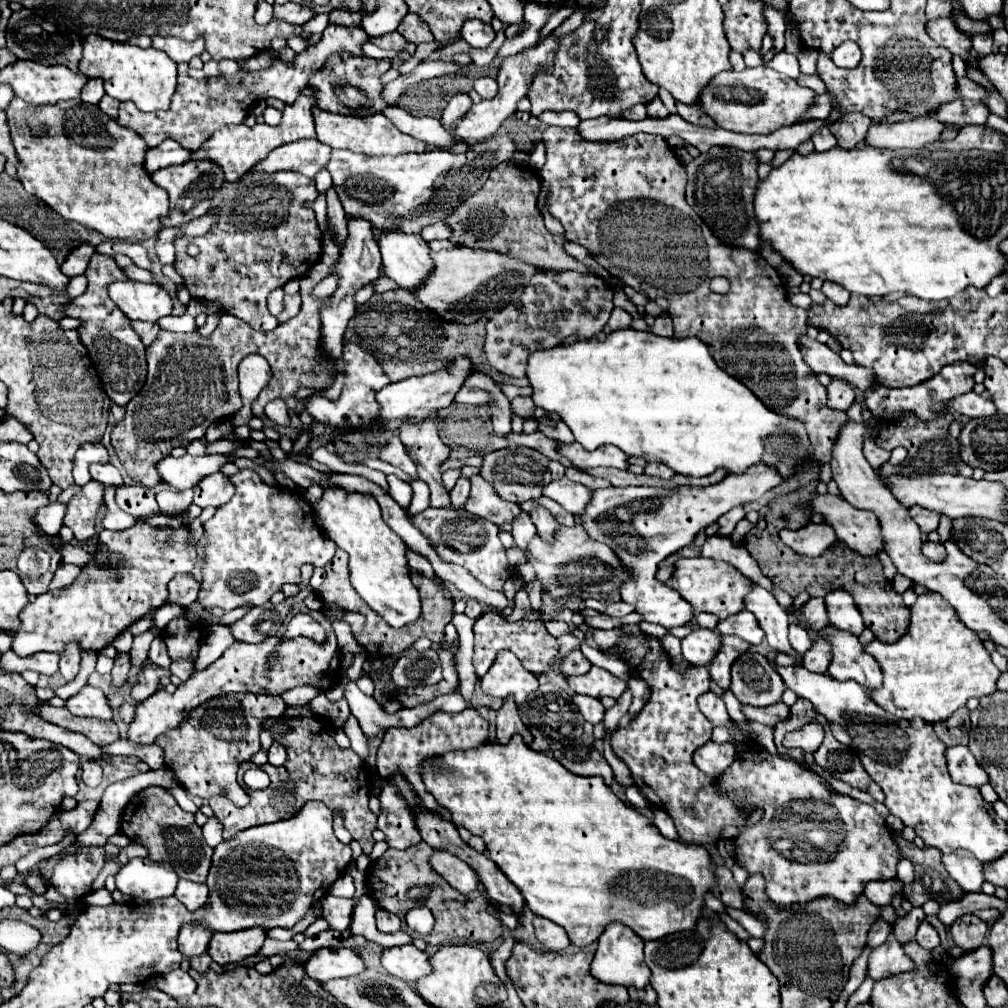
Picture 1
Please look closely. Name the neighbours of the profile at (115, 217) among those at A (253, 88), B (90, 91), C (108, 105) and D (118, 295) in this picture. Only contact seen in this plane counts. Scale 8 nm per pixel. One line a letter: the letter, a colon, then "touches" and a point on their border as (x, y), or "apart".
A: touches (135, 132)
B: touches (87, 102)
C: touches (105, 113)
D: apart

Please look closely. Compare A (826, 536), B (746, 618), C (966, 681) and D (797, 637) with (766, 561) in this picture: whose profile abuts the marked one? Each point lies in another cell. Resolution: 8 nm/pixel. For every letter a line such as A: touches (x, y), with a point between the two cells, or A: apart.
A: touches (797, 552)
B: apart
C: touches (903, 635)
D: apart

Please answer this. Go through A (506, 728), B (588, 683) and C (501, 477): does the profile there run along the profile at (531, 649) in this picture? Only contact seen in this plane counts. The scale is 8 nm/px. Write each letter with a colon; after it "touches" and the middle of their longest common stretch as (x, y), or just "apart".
A: apart
B: apart
C: apart

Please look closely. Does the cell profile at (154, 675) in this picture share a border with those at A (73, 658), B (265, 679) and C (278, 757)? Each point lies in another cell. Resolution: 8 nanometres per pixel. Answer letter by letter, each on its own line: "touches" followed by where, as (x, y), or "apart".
A: apart
B: touches (149, 696)
C: apart

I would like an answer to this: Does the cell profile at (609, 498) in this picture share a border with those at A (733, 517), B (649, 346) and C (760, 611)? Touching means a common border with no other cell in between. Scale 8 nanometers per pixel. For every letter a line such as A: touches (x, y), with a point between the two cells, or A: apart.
A: touches (727, 511)
B: touches (756, 464)
C: apart

